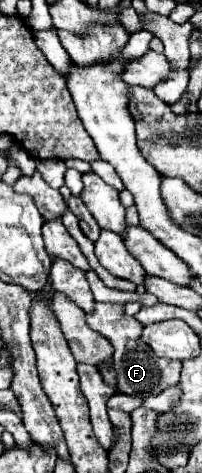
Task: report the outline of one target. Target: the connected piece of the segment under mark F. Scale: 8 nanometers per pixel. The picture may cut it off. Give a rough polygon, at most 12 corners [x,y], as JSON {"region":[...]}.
{"region":[[96,303],[86,323],[114,345],[124,395],[158,395],[180,379],[142,341],[122,305]]}

